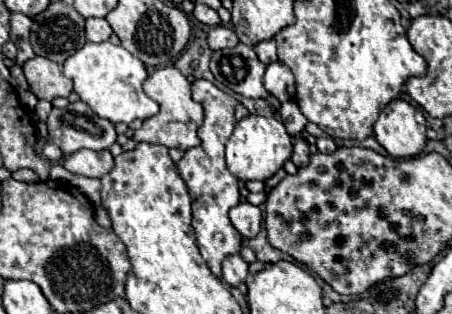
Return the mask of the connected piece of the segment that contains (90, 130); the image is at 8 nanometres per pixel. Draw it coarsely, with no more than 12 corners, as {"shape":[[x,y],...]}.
{"shape":[[83,101],[53,109],[51,141],[71,155],[109,149],[115,127]]}

